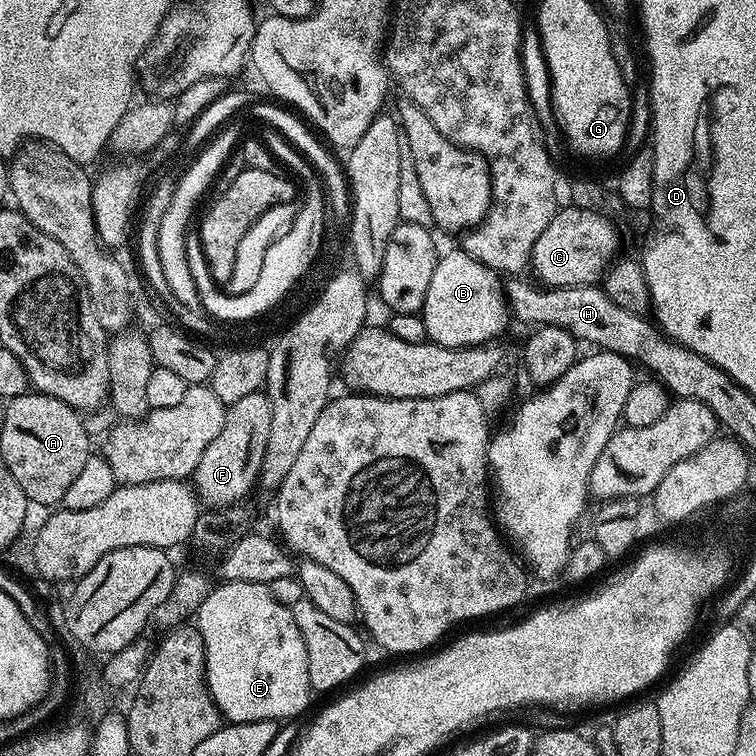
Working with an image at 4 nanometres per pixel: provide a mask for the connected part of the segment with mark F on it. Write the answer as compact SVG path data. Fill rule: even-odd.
M263 391L246 394L246 398L238 398L238 402L227 405L222 430L218 430L210 446L202 450L202 458L198 458L198 466L190 477L201 505L219 510L241 503L244 495L257 487L269 438L270 402Z

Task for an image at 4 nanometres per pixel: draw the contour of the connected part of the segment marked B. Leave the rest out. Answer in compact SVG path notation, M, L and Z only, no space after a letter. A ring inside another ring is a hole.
M463 250L448 252L445 256L443 253L437 259L422 315L428 340L447 348L469 348L495 341L510 321L501 277Z

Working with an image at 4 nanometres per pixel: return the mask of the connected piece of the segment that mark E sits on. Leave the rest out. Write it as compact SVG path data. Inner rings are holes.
M237 580L217 583L194 613L194 623L204 643L204 677L208 692L227 723L245 724L263 720L283 722L307 710L314 693L306 662L306 642L302 642L302 630L298 630L298 622L294 622L291 607L278 602L267 584Z

